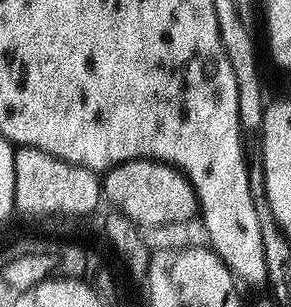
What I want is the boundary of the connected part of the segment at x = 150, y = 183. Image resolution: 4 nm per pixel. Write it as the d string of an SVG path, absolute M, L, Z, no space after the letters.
M130 160L110 168L102 177L101 192L116 213L123 213L132 224L143 230L189 222L196 219L199 212L199 199L186 176L179 169L158 160Z

